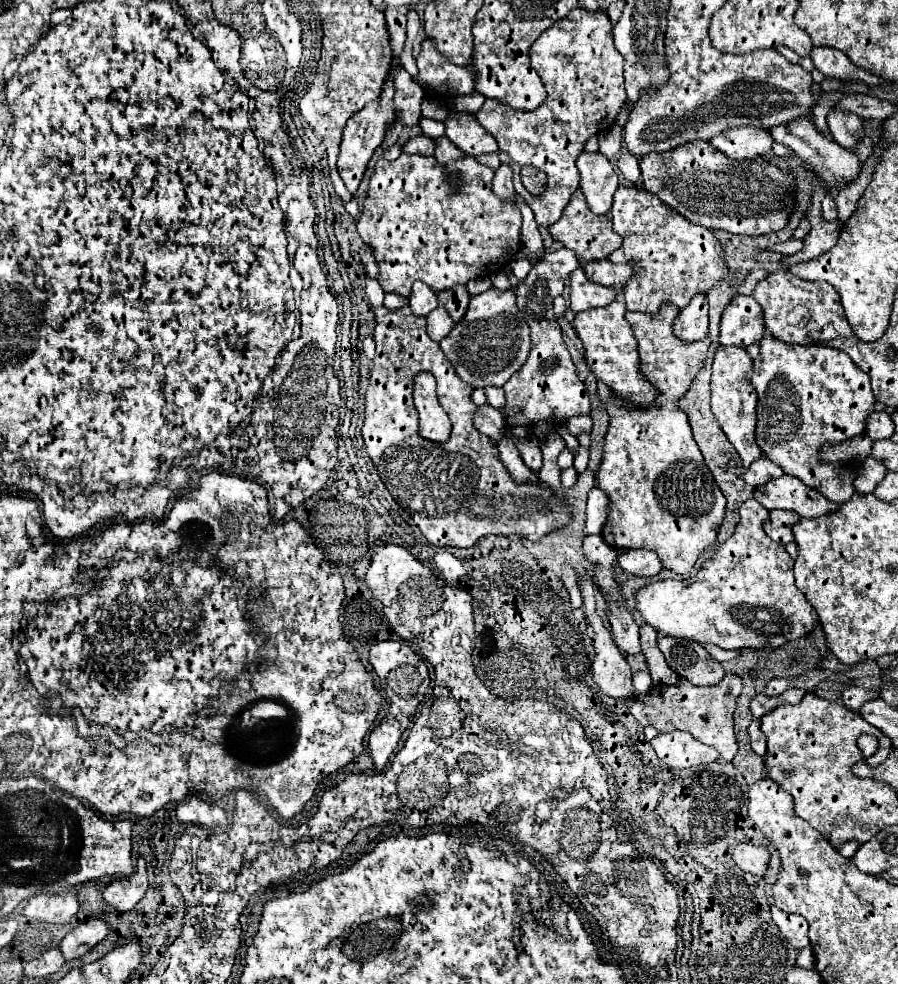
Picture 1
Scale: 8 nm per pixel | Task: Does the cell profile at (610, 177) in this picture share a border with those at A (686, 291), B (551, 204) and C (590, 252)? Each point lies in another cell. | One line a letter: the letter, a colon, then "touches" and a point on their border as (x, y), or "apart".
A: touches (613, 198)
B: touches (577, 168)
C: touches (587, 204)

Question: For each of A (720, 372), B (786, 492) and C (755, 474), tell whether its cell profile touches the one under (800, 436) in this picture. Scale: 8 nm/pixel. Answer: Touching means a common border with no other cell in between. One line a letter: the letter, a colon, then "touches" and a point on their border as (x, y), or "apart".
A: touches (755, 409)
B: touches (812, 487)
C: touches (775, 463)

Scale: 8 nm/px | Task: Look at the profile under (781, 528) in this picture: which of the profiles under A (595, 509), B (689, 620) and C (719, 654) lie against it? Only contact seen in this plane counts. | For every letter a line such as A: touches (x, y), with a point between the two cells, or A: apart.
A: apart
B: touches (768, 534)
C: apart

